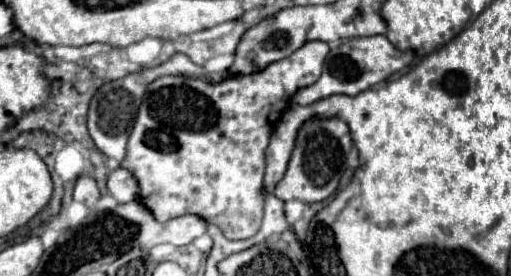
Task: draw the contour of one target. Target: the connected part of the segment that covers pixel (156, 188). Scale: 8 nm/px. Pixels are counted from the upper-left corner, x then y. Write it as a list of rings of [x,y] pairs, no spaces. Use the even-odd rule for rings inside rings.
[[[309,41],[307,45],[303,45],[303,49],[297,49],[291,57],[285,57],[283,61],[277,61],[277,63],[271,63],[267,65],[267,69],[259,71],[259,73],[251,73],[251,75],[235,75],[235,77],[227,77],[219,83],[207,83],[207,81],[201,81],[201,79],[189,79],[189,77],[159,77],[155,79],[153,83],[149,83],[147,87],[147,93],[143,97],[143,103],[139,107],[139,115],[135,119],[135,125],[129,133],[129,141],[127,141],[127,155],[125,159],[121,161],[121,167],[127,169],[139,183],[139,189],[141,189],[141,201],[143,205],[153,213],[153,217],[157,221],[169,221],[169,219],[175,219],[175,217],[181,217],[181,215],[187,215],[187,213],[193,213],[193,215],[199,215],[201,219],[205,219],[207,223],[213,223],[217,225],[223,235],[227,239],[247,239],[247,237],[253,237],[259,227],[261,227],[261,219],[263,219],[263,199],[265,199],[265,191],[263,191],[263,173],[265,173],[265,149],[267,149],[267,143],[269,143],[269,137],[271,137],[271,131],[277,123],[277,119],[281,117],[283,109],[289,105],[289,99],[293,97],[293,93],[299,89],[299,87],[307,87],[307,85],[313,85],[317,79],[319,79],[319,73],[323,69],[323,61],[329,53],[329,45],[323,43],[323,41]],[[287,59],[299,59],[297,63],[287,63]],[[273,71],[281,73],[281,81],[275,77],[273,79]]]

